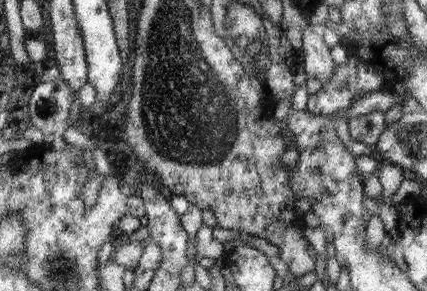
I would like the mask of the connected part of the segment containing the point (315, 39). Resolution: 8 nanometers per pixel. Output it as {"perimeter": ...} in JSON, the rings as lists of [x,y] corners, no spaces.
{"perimeter":[[[306,27],[302,35],[302,62],[308,78],[314,76],[325,83],[337,70],[329,46],[324,43],[322,32]]]}

